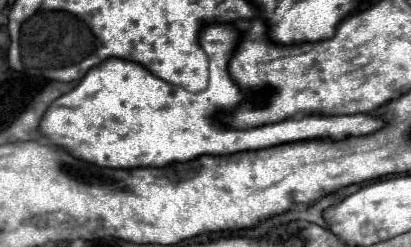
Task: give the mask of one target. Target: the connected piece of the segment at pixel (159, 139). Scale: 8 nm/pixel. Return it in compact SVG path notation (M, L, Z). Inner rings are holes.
M216 23L206 25L200 33L200 45L206 49L206 55L210 59L210 83L208 89L200 93L190 93L184 87L176 87L172 83L166 83L158 79L156 75L148 73L142 65L136 65L132 61L120 61L120 59L108 59L104 65L98 65L96 69L90 69L84 79L66 95L58 97L48 111L44 113L40 121L40 133L56 147L66 149L72 157L82 159L86 163L98 165L98 167L112 167L112 169L134 169L134 167L166 167L170 163L178 161L192 161L200 155L228 155L238 151L252 151L252 149L266 149L272 145L282 143L296 143L296 141L310 141L310 139L346 139L346 137L358 137L368 135L380 129L384 125L374 115L344 115L344 117L320 117L320 115L304 115L302 119L286 119L272 125L262 125L254 129L226 129L220 127L216 117L220 115L220 109L234 109L244 95L240 93L238 85L228 75L228 61L230 55L240 39L240 33L232 25Z

